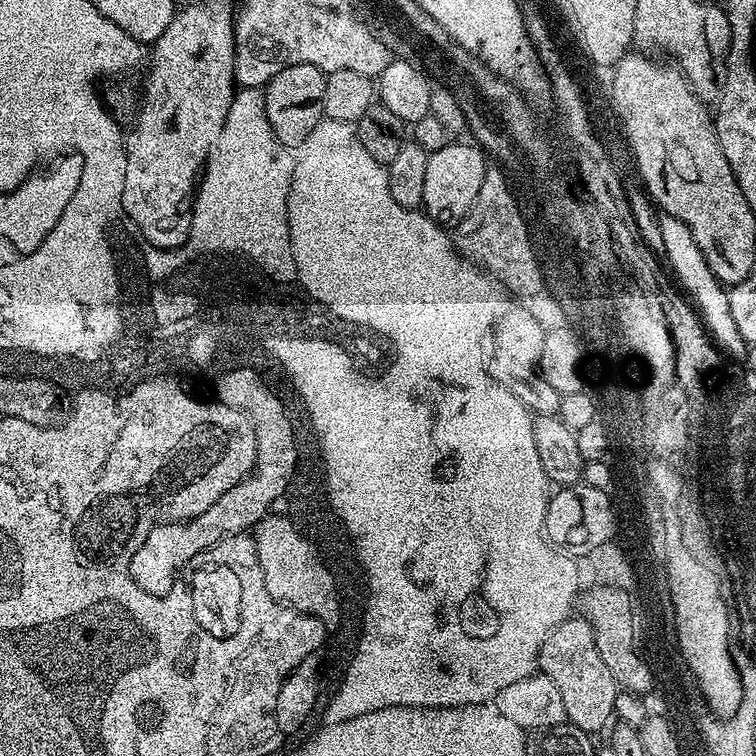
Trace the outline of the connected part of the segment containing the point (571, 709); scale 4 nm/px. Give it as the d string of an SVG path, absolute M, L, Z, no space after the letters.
M579 619L563 620L550 630L546 642L540 647L538 668L550 682L554 682L554 686L558 686L562 706L566 706L567 723L583 732L597 734L613 723L618 685L602 654L598 654L591 624L587 619Z

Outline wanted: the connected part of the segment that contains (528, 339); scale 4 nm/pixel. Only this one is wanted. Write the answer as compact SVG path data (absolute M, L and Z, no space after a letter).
M515 310L511 320L504 323L499 333L500 348L490 354L487 361L488 371L507 395L518 398L524 407L536 416L554 416L559 413L561 394L546 382L544 376L532 372L532 361L537 361L537 355L542 354L541 345L544 332L528 310Z

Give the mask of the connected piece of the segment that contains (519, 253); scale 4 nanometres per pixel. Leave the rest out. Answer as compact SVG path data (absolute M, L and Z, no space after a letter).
M494 162L488 164L481 189L470 210L455 227L454 243L465 259L488 272L493 279L510 284L512 293L532 294L544 290L543 273L528 232L528 222L521 213L517 197L513 195L501 168Z

